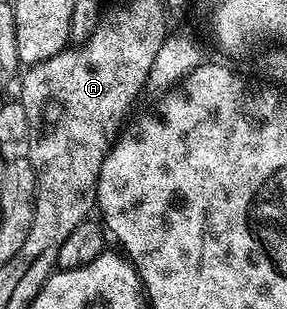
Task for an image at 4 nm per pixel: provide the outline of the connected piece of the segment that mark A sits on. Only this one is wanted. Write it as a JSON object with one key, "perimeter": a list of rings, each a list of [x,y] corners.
{"perimeter":[[[98,26],[92,33],[89,42],[81,44],[77,49],[61,51],[44,63],[36,63],[25,68],[22,79],[22,95],[20,102],[24,105],[24,113],[32,120],[39,139],[33,140],[34,152],[28,155],[35,171],[38,172],[36,202],[32,229],[20,249],[22,263],[30,263],[26,267],[26,275],[34,275],[34,283],[42,279],[42,275],[53,275],[56,270],[60,245],[64,245],[64,237],[76,229],[95,210],[98,198],[98,178],[104,165],[106,155],[115,146],[119,138],[118,130],[126,119],[126,114],[134,107],[134,102],[146,90],[148,73],[152,69],[152,61],[156,61],[156,53],[160,53],[160,27],[150,27],[150,31],[140,33],[140,39],[126,41],[118,33],[104,31]]]}

